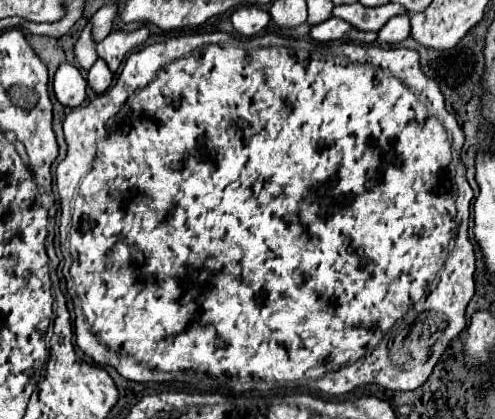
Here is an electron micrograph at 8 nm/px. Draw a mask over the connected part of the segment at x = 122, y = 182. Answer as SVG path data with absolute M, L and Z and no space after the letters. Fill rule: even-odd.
M212 32L212 33L210 33L210 34L197 34L197 33L196 33L196 34L195 34L195 33L192 33L192 34L185 34L185 36L182 36L182 35L178 35L178 36L176 36L176 37L175 37L175 36L173 36L173 37L171 37L171 38L169 38L169 39L167 39L167 40L166 40L166 41L163 41L163 42L159 42L159 44L151 44L151 46L145 46L145 48L143 48L143 50L139 50L139 52L135 52L135 54L131 54L131 56L129 56L129 58L127 58L127 62L125 62L125 66L123 66L123 70L121 70L121 74L119 74L119 78L117 78L117 82L115 82L115 86L113 86L113 88L109 88L109 90L107 90L107 92L105 92L105 94L101 94L101 96L97 96L97 98L95 98L95 100L93 100L93 102L89 102L89 104L85 104L85 106L79 106L79 108L75 108L75 110L73 110L73 112L71 112L71 114L69 114L69 116L67 116L67 118L65 118L65 122L63 122L63 132L65 132L65 142L67 142L67 156L65 156L65 160L63 160L63 162L59 162L59 166L57 166L57 172L55 172L55 174L57 174L57 190L59 190L59 204L61 204L61 217L60 217L60 226L59 226L59 234L60 234L60 240L61 240L61 245L62 245L62 246L67 246L67 243L68 243L68 242L67 242L67 241L68 241L68 235L69 235L69 244L71 244L71 260L73 260L73 264L71 264L71 276L73 276L73 278L75 278L75 288L77 288L77 294L79 294L79 298L81 298L81 300L83 300L83 314L85 314L85 316L87 316L87 320L89 320L89 322L91 322L91 326L89 326L89 322L87 322L87 320L85 320L85 318L83 318L83 316L81 316L81 318L77 318L77 320L75 320L75 334L77 334L77 346L79 346L79 348L81 348L81 350L83 350L83 352L85 352L85 354L87 354L87 356L91 356L91 358L93 358L93 360L95 360L95 362L99 362L99 364L111 364L111 366L115 366L115 368L117 368L117 370L119 370L119 374L123 374L123 376L125 376L125 378L127 378L127 380L135 380L135 382L167 382L167 380L171 380L171 378L173 378L173 374L171 374L171 372L161 372L161 370L201 370L201 372L205 372L205 374L211 374L211 376L219 376L219 374L227 374L227 376L239 376L239 378L245 378L245 380L251 380L251 378L257 378L257 379L256 379L256 380L252 380L252 383L251 383L251 385L249 385L249 386L250 386L250 387L249 387L249 391L245 391L245 392L250 392L250 388L251 388L251 390L253 390L253 391L259 391L259 392L260 392L260 393L262 393L262 394L264 394L264 393L266 393L266 392L272 392L272 390L273 390L273 391L274 391L274 390L275 390L275 388L277 388L277 389L280 389L280 390L282 390L282 389L283 389L283 391L284 391L284 390L291 390L291 389L292 389L292 388L293 388L293 387L294 387L294 389L296 389L296 388L298 388L298 386L302 386L302 380L303 380L303 382L305 382L305 384L307 384L307 386L309 386L309 388L317 388L317 390L321 390L321 392L322 392L322 393L324 393L324 394L326 394L326 395L329 395L329 396L331 396L331 397L335 397L335 396L342 396L342 395L345 395L345 394L348 394L348 393L351 393L351 392L352 392L352 391L354 391L354 390L355 390L355 388L357 388L357 386L363 386L363 384L379 384L379 386L383 386L383 388L387 388L387 390L391 390L391 391L413 391L413 390L415 390L415 388L419 388L419 386L423 386L423 384L425 384L425 380L427 380L427 378L429 378L429 376L431 376L431 374L432 374L432 372L433 372L433 369L434 369L434 367L435 367L435 365L436 365L436 364L437 364L437 362L438 362L438 361L439 361L439 359L440 359L440 358L441 358L441 356L442 356L442 355L443 355L443 352L445 352L445 348L447 348L447 344L449 344L449 342L451 342L451 338L455 338L455 336L457 336L457 334L459 334L459 332L461 332L461 330L463 330L463 328L465 328L465 306L467 306L467 304L469 304L469 300L471 300L471 298L473 298L473 294L475 294L475 288L473 288L473 286L475 286L475 282L473 282L473 272L475 272L475 254L473 254L473 244L471 244L471 240L469 240L469 232L467 232L467 230L469 230L469 204L471 204L471 198L473 198L473 190L471 190L471 186L469 186L469 184L467 184L467 182L465 182L465 166L463 166L463 164L461 164L461 159L460 159L460 153L461 153L461 150L462 150L462 147L463 147L463 144L464 144L464 141L465 141L465 137L464 137L464 133L463 133L463 131L462 131L462 129L461 129L461 127L460 127L460 126L459 126L459 124L458 124L458 122L457 122L457 121L456 121L456 119L455 119L455 117L454 117L454 116L453 116L453 114L451 114L451 113L449 113L449 112L448 112L448 111L447 111L447 110L443 110L443 94L441 94L441 92L439 92L439 88L437 88L437 84L435 84L435 80L429 80L429 78L427 78L427 76L425 76L425 74L423 74L423 72L421 72L421 68L419 68L419 54L417 54L417 52L415 52L415 50L407 50L407 48L381 48L381 46L363 46L363 44L351 44L351 42L341 42L341 44L335 44L335 56L333 56L333 54L331 54L331 52L329 52L329 50L327 50L327 52L325 52L325 48L320 48L320 43L318 43L318 42L316 42L316 41L312 41L312 40L296 40L296 39L294 39L294 38L290 38L290 37L285 37L285 38L286 38L286 39L287 39L287 44L286 44L286 45L284 45L284 46L257 46L257 44L255 44L255 40L253 40L253 38L237 38L237 36L231 36L231 34L228 34L228 33L226 33L226 32ZM451 238L453 238L453 242L455 242L455 244L453 244L453 248L451 248L451 252L449 252L449 240L451 240ZM435 274L437 274L437 286L435 286L435 288L433 288L433 290L431 290L431 292L429 292L429 294L427 294L427 298L425 298L425 300L423 300L423 302L417 302L417 300L419 300L419 298L421 298L421 296L423 296L423 294L425 294L425 288L427 288L427 284L431 284L431 282L433 282L433 278L435 278ZM407 326L431 326L431 338L429 338L429 336L427 336L427 338L425 338L425 340L423 340L423 338L421 338L421 336L411 336L411 334L409 334L409 330L411 330L411 328L407 328Z

